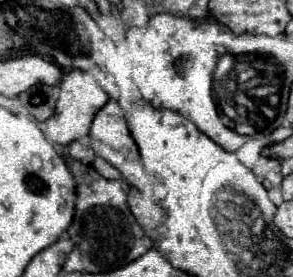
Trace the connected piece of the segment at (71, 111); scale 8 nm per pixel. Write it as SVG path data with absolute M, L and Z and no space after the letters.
M71 68L69 72L65 72L59 88L61 88L61 96L59 96L59 102L57 102L57 110L45 122L43 130L45 130L49 140L69 144L69 142L73 142L73 140L77 140L77 138L81 138L83 134L89 132L89 126L91 126L95 112L109 100L109 96L89 72L79 70L79 68Z

